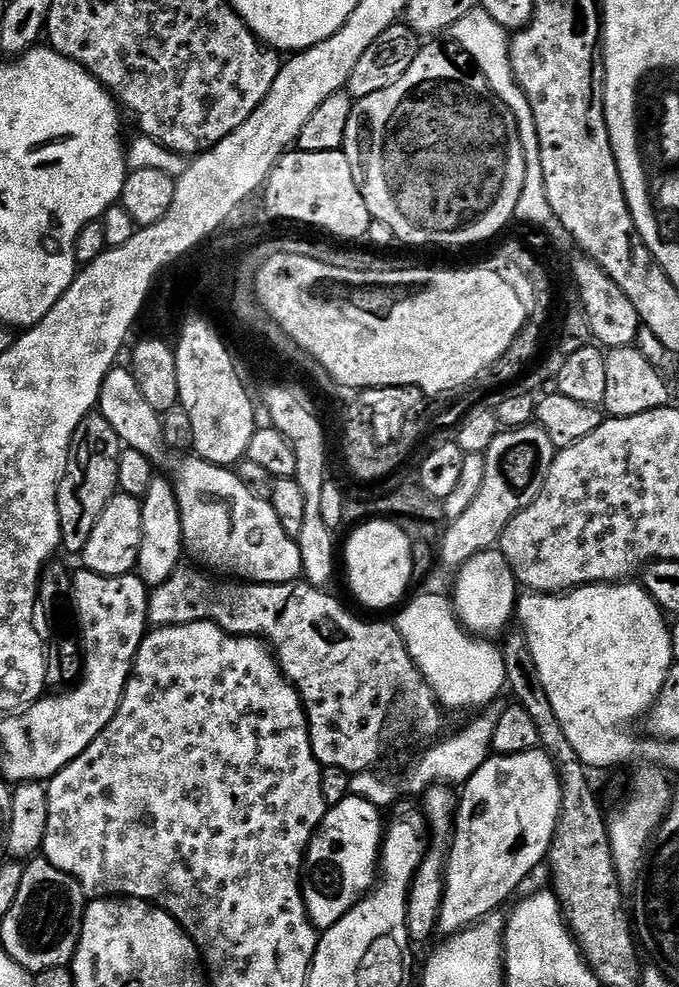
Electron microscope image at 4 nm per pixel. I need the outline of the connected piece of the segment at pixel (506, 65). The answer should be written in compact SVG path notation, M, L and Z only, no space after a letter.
M481 11L479 14L463 16L458 22L454 22L454 26L450 30L451 36L453 42L465 52L461 53L488 79L488 84L494 90L497 98L512 111L514 118L520 123L520 137L524 140L525 145L535 145L534 114L530 110L530 102L526 98L523 88L517 82L516 75L512 73L508 29L498 26L498 22L494 22L494 18L490 18L490 14Z

